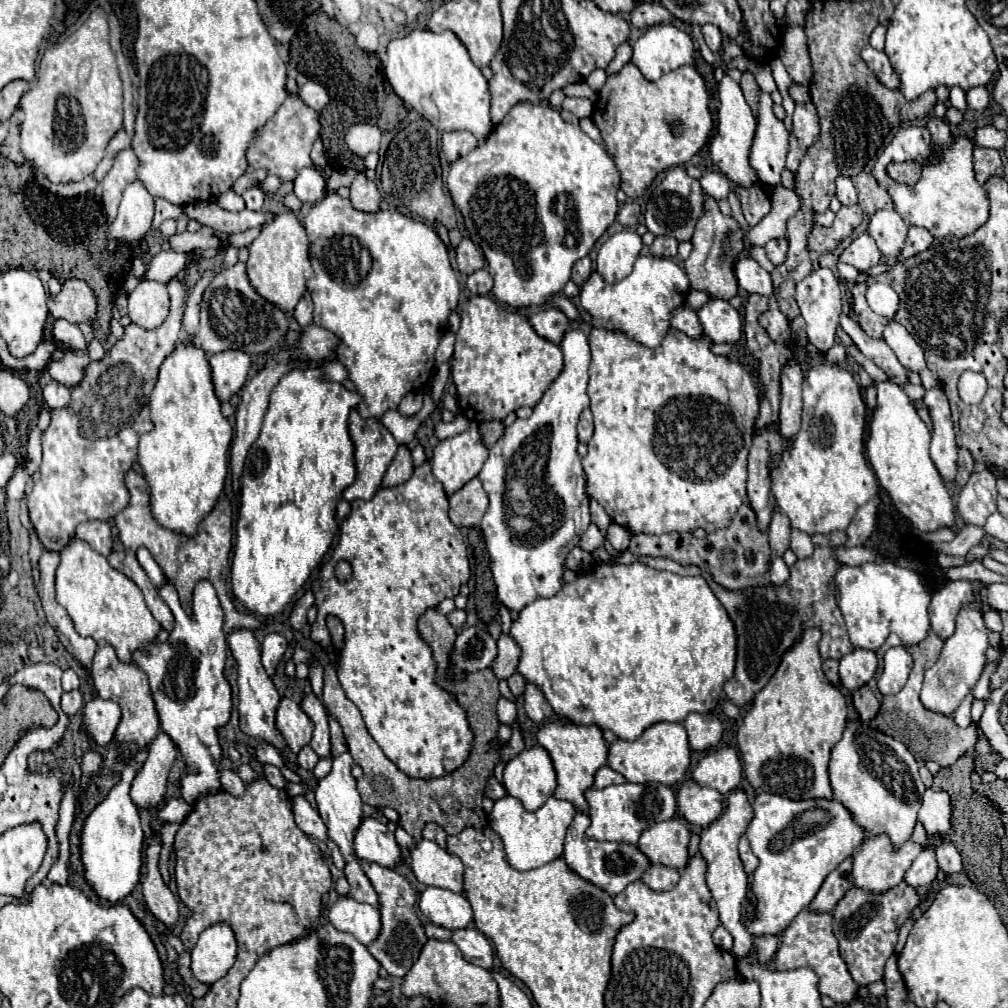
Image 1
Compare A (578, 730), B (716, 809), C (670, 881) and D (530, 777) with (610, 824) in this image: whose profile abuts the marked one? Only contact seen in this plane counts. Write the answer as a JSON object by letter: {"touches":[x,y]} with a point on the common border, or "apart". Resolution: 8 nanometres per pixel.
{"A":{"touches":[585,798]},"B":{"touches":[676,805]},"C":"apart","D":"apart"}

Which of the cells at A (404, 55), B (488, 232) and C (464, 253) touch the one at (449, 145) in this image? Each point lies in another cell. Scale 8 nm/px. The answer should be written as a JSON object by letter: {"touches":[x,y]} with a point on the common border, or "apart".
{"A":{"touches":[465,130]},"B":{"touches":[470,151]},"C":"apart"}

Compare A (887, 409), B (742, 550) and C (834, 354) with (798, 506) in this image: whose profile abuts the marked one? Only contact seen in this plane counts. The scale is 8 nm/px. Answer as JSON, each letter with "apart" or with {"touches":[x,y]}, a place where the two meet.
{"A":{"touches":[865,454]},"B":"apart","C":{"touches":[832,363]}}

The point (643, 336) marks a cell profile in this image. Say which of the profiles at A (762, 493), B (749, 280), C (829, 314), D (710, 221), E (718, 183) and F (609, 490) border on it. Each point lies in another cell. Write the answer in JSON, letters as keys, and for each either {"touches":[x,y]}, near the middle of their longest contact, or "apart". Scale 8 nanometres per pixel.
{"A":"apart","B":"apart","C":"apart","D":{"touches":[687,277]},"E":"apart","F":{"touches":[642,343]}}

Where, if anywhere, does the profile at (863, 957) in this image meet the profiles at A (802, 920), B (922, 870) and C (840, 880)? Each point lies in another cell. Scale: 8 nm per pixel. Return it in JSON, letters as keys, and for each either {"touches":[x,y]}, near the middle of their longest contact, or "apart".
{"A":{"touches":[840,953]},"B":{"touches":[911,885]},"C":{"touches":[840,899]}}

